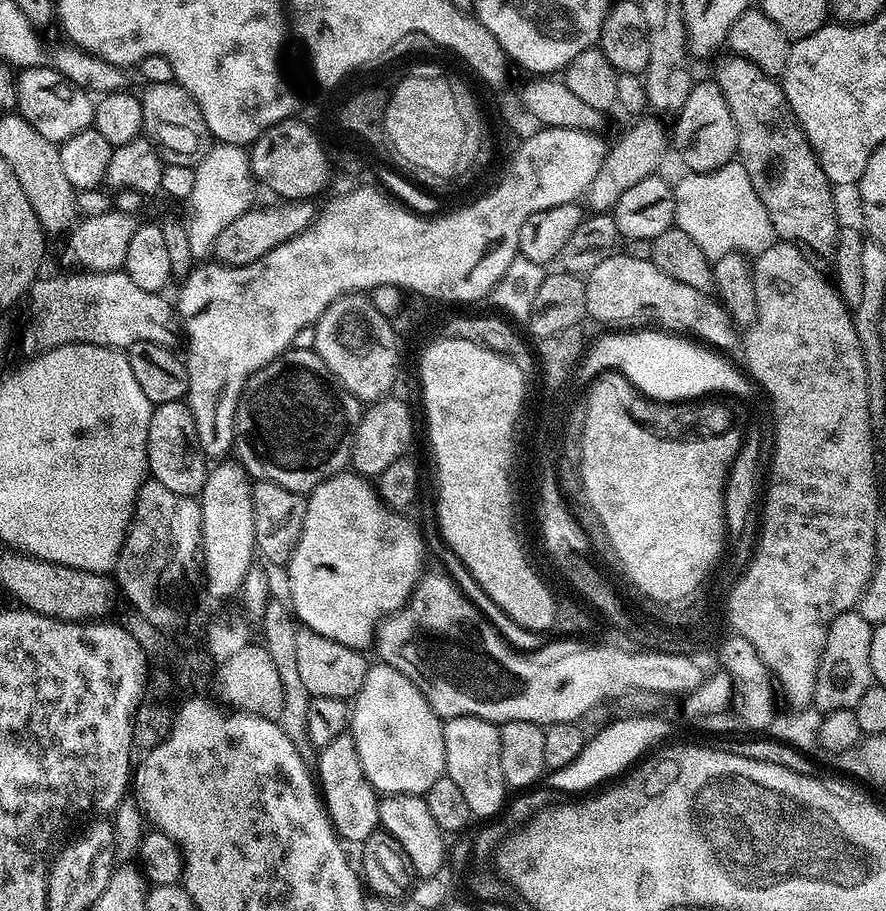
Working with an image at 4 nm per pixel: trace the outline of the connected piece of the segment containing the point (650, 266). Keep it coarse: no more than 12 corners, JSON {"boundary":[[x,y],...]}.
{"boundary":[[613,254],[586,276],[588,316],[716,350],[738,325],[715,295]]}

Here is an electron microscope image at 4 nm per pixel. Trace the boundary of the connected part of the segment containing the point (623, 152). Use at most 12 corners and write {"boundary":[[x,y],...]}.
{"boundary":[[637,119],[609,147],[586,193],[593,213],[615,209],[653,175],[670,148],[654,121]]}

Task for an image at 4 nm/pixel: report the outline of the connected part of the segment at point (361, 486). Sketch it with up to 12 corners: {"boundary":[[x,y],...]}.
{"boundary":[[365,477],[307,493],[297,621],[367,649],[426,545]]}

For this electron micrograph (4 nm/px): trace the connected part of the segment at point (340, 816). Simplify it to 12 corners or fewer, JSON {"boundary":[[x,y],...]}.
{"boundary":[[350,734],[314,760],[336,835],[363,845],[380,828],[380,796]]}

